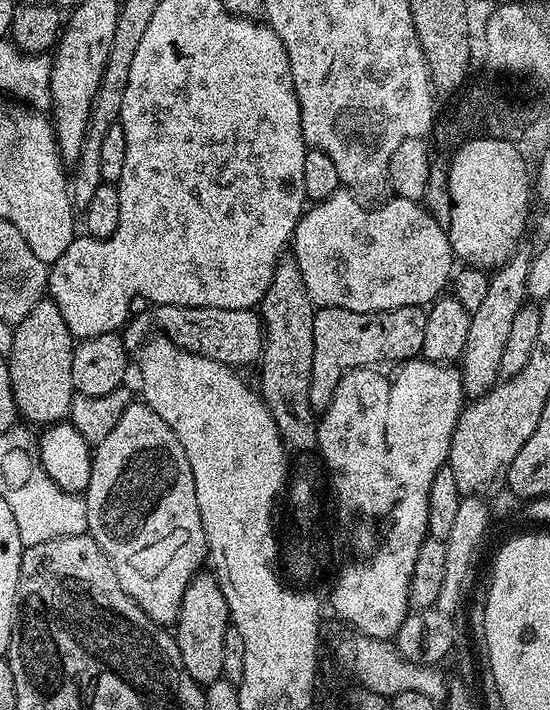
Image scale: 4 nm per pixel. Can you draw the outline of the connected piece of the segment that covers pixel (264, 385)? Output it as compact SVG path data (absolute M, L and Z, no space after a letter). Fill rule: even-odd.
M281 259L279 266L275 268L274 277L270 280L269 289L263 295L263 302L258 306L265 329L258 388L285 443L310 449L315 443L318 426L317 415L309 400L314 358L315 309L295 259Z

